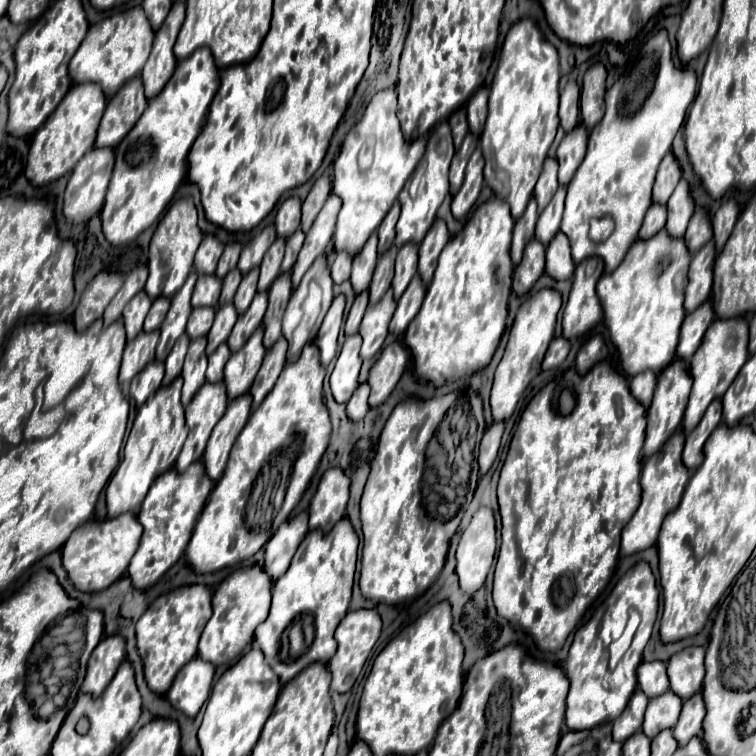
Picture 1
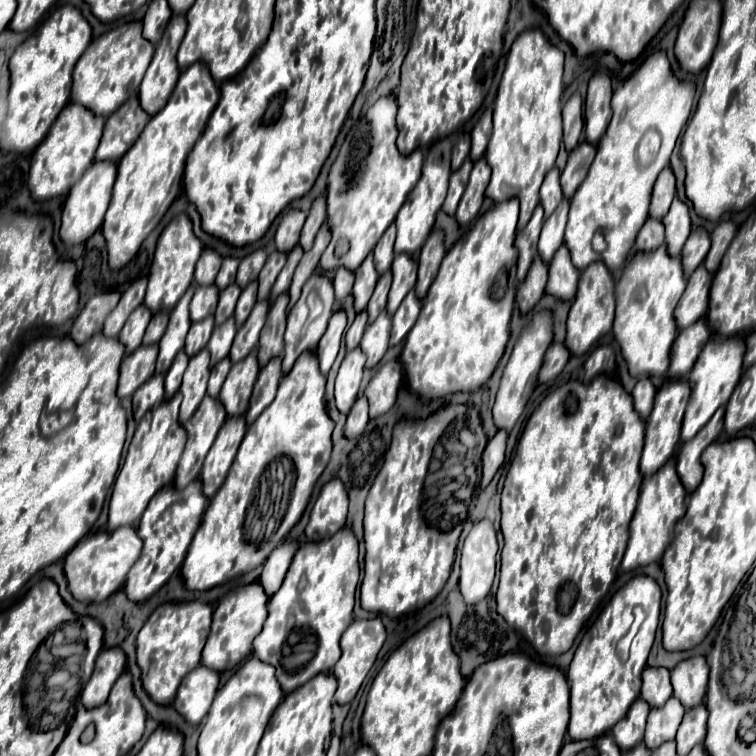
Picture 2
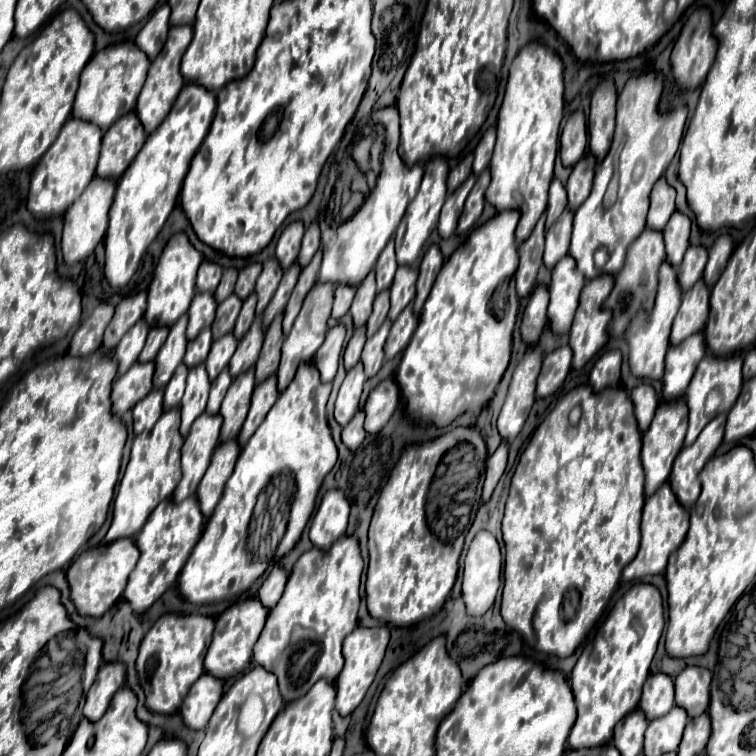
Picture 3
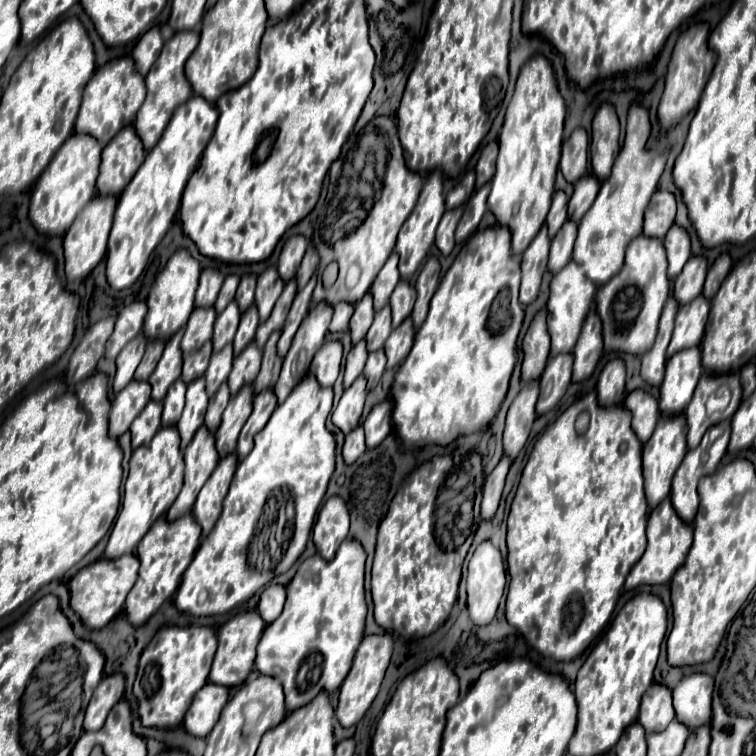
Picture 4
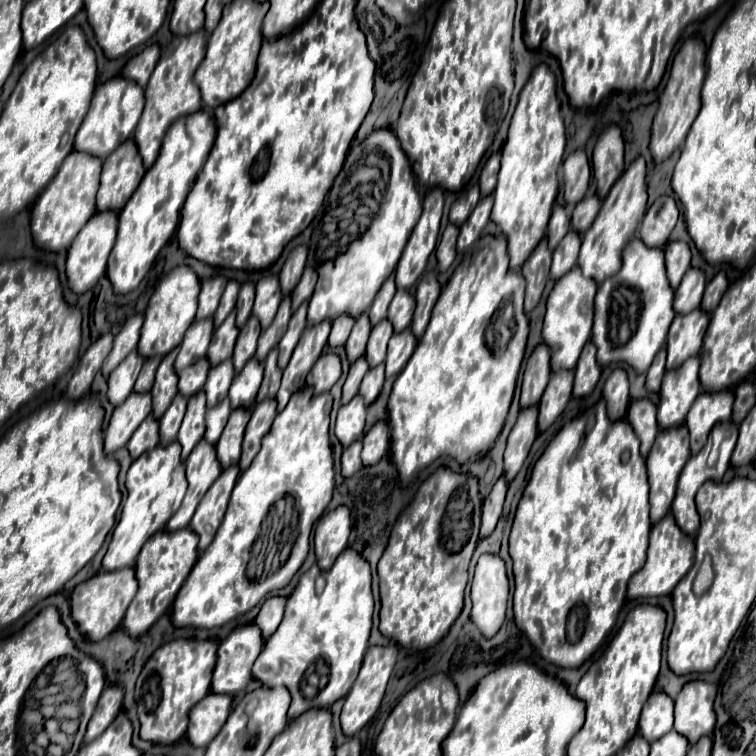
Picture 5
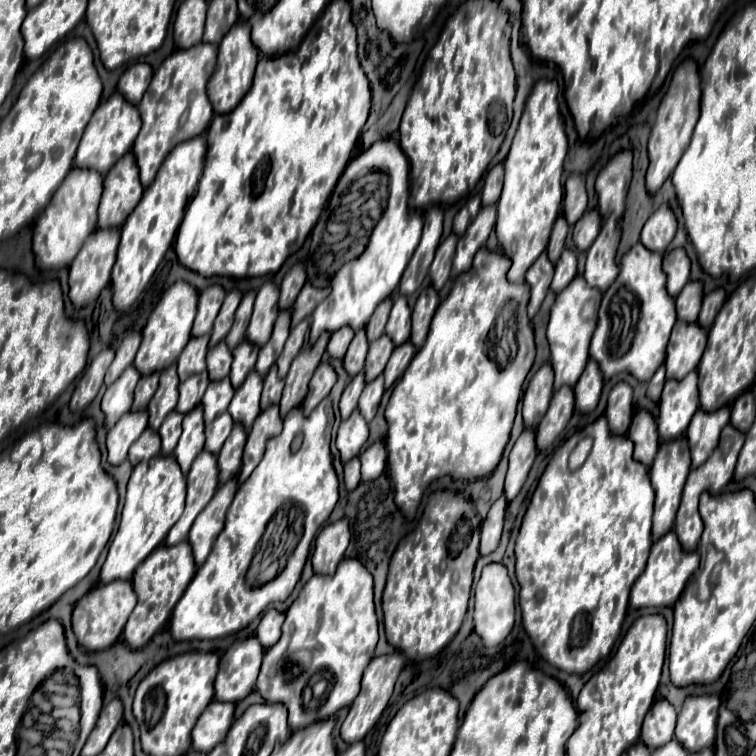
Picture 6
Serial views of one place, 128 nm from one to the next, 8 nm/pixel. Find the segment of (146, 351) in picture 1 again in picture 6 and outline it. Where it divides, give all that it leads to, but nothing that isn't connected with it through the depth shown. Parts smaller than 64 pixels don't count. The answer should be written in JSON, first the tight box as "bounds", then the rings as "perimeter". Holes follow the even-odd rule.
{"bounds":[106,410,148,466],"perimeter":[[[140,410],[124,414],[118,420],[118,424],[108,430],[106,446],[108,446],[108,462],[112,466],[120,466],[126,460],[128,448],[140,438],[146,426],[148,426],[148,412]]]}

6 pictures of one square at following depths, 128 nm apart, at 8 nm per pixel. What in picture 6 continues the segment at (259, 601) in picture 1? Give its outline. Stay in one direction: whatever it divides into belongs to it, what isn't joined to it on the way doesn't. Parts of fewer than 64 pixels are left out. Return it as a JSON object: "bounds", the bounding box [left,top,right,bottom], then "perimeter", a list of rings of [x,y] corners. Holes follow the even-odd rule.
{"bounds":[214,638,264,702],"perimeter":[[[258,638],[236,640],[226,654],[220,658],[220,670],[214,682],[218,702],[240,702],[244,700],[256,684],[264,648]]]}

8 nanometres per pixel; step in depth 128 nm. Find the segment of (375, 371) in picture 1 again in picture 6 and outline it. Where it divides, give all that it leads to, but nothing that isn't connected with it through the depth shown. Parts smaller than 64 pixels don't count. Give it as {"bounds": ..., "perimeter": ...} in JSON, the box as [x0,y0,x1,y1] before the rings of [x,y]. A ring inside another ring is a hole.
{"bounds":[360,442,386,482],"perimeter":[[[374,442],[370,448],[366,448],[360,454],[360,462],[362,462],[362,480],[364,482],[372,482],[380,474],[384,474],[386,472],[386,448],[384,448],[384,442]]]}

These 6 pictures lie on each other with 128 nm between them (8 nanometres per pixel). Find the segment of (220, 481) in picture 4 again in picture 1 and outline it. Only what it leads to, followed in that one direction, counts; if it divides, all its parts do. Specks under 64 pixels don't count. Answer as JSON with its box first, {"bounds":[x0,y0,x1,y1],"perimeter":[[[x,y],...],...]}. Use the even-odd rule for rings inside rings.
{"bounds":[202,394,252,482],"perimeter":[[[250,394],[232,400],[228,404],[226,414],[220,418],[216,428],[212,430],[212,436],[208,440],[208,446],[206,446],[206,452],[202,458],[204,468],[206,468],[206,476],[212,482],[218,482],[222,478],[222,472],[228,462],[228,454],[230,454],[238,434],[242,432],[244,424],[248,422],[250,406],[252,406]]]}

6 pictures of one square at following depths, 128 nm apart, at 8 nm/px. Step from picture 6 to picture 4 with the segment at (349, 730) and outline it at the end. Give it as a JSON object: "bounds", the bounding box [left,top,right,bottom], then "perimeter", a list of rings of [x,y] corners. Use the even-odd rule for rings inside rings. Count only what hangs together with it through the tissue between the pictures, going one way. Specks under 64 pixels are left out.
{"bounds":[336,634,394,728],"perimeter":[[[390,634],[364,636],[364,640],[362,640],[358,652],[356,652],[352,670],[350,670],[350,674],[346,676],[346,680],[344,680],[342,688],[340,688],[340,704],[338,704],[336,716],[338,716],[338,722],[340,722],[344,728],[350,728],[350,726],[358,724],[358,722],[362,720],[362,716],[366,714],[366,710],[370,708],[370,704],[374,702],[374,698],[378,696],[382,678],[384,678],[386,668],[388,668],[388,664],[390,664],[392,646],[394,646],[394,640],[392,640]]]}

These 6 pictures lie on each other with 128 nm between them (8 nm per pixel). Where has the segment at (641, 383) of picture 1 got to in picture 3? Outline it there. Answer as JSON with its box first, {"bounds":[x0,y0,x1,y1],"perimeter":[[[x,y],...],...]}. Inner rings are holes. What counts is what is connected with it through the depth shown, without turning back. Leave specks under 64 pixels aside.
{"bounds":[630,384,660,432],"perimeter":[[[640,384],[632,390],[630,394],[630,400],[634,404],[634,414],[636,414],[636,422],[638,422],[638,428],[640,432],[646,432],[652,418],[654,418],[654,412],[660,404],[654,388],[650,384]]]}

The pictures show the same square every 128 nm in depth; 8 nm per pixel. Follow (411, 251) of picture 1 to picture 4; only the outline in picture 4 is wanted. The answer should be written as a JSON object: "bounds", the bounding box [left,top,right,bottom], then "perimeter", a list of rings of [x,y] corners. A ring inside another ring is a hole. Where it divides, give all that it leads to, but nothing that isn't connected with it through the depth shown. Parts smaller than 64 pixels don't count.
{"bounds":[390,280,416,328],"perimeter":[[[400,280],[396,290],[390,296],[390,308],[392,308],[392,326],[398,328],[410,314],[416,302],[416,290],[408,282]]]}

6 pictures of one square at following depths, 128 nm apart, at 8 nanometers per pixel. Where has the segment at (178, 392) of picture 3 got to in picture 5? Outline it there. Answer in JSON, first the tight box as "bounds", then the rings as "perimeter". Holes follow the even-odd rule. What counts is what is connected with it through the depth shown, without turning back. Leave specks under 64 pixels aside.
{"bounds":[160,394,186,446],"perimeter":[[[178,394],[170,404],[170,408],[164,412],[164,416],[160,418],[160,440],[162,440],[160,446],[168,446],[170,442],[176,440],[184,412],[186,412],[186,398]]]}

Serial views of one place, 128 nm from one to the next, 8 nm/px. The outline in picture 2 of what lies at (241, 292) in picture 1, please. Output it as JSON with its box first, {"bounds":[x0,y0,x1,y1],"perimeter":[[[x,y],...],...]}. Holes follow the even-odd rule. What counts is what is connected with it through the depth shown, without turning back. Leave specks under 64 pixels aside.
{"bounds":[234,282,258,328],"perimeter":[[[252,282],[248,284],[248,288],[242,290],[240,298],[238,298],[238,304],[236,304],[236,312],[234,312],[234,320],[236,320],[236,328],[242,328],[242,324],[246,322],[246,318],[250,316],[254,304],[256,304],[256,288],[258,284]]]}

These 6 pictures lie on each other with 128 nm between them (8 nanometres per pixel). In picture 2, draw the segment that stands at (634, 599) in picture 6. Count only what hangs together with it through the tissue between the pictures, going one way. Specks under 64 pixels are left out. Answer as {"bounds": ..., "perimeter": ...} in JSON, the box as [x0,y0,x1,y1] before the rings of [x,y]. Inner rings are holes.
{"bounds":[622,460,686,572],"perimeter":[[[670,460],[664,468],[660,468],[660,472],[656,472],[656,476],[648,476],[648,480],[644,480],[642,484],[638,508],[630,524],[630,540],[622,560],[622,570],[630,572],[640,566],[660,562],[666,548],[672,542],[672,528],[684,514],[686,514],[686,490],[676,474],[674,460]]]}

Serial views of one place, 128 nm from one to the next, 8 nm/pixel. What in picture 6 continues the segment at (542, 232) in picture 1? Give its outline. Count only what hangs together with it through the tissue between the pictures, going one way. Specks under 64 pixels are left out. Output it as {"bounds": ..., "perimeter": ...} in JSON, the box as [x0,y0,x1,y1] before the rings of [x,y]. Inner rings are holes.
{"bounds":[552,250,576,294],"perimeter":[[[564,250],[558,264],[556,264],[556,274],[552,280],[552,290],[558,294],[562,292],[576,276],[576,254],[570,250]]]}

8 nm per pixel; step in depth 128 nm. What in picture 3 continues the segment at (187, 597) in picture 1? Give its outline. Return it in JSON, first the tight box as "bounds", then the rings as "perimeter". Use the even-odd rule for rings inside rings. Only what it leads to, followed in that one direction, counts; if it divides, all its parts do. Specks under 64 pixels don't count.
{"bounds":[136,614,214,714],"perimeter":[[[164,614],[160,616],[140,644],[136,660],[138,682],[146,694],[146,708],[156,714],[176,714],[190,686],[204,674],[204,654],[212,640],[214,620],[190,614]]]}

